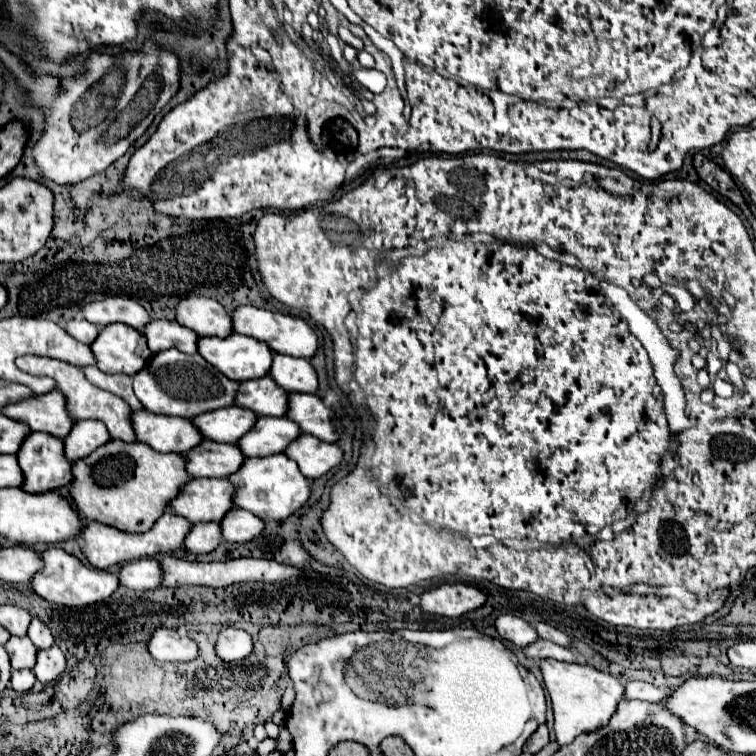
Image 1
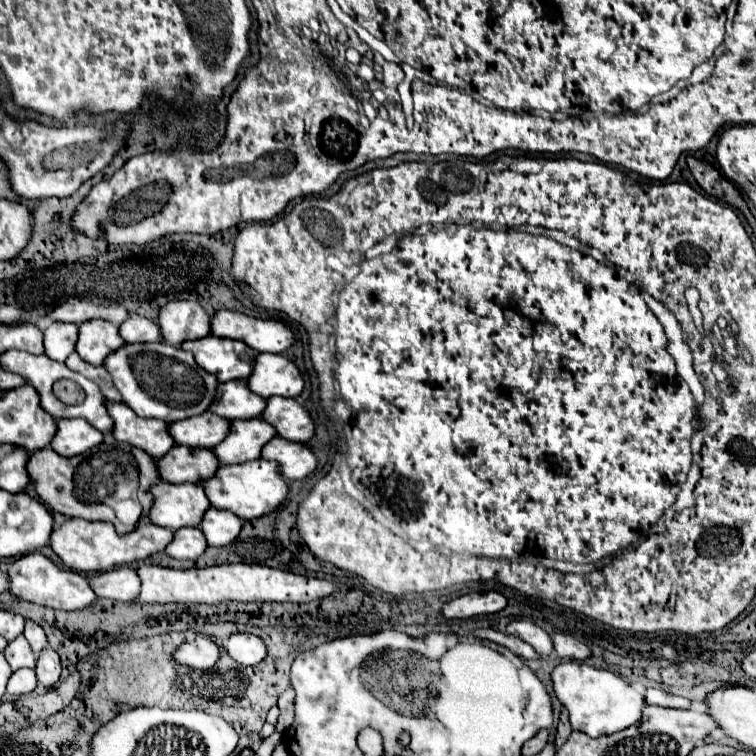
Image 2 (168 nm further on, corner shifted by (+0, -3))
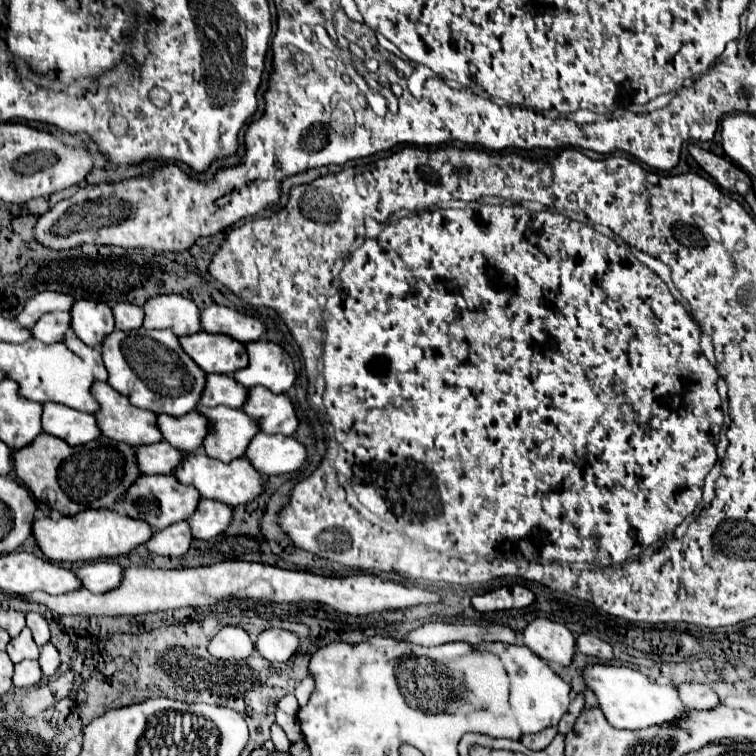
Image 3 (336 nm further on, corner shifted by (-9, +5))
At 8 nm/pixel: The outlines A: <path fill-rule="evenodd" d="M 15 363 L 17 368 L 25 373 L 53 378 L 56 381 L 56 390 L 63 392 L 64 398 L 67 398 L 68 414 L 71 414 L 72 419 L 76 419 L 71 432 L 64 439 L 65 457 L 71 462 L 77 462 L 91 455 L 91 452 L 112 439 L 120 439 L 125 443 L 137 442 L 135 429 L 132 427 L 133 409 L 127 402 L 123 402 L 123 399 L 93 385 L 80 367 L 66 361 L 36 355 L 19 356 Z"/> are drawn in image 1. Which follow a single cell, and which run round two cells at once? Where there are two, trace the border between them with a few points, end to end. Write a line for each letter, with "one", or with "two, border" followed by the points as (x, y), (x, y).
A: two, border (76, 420), (96, 419), (103, 424), (107, 429), (107, 433), (112, 438)

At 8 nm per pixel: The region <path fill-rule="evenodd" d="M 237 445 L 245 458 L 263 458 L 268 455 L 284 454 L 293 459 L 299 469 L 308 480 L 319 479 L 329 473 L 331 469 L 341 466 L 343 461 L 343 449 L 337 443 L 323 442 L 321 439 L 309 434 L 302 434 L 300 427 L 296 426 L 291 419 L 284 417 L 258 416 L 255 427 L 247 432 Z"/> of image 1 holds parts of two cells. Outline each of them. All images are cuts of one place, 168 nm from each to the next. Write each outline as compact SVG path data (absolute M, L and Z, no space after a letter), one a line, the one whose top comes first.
M258 416L255 427L243 435L237 445L245 458L263 458L285 454L288 444L298 439L299 435L302 435L300 427L286 416Z
M302 434L293 443L288 444L284 455L297 463L308 480L314 480L341 466L343 453L337 443L323 442L315 436Z

